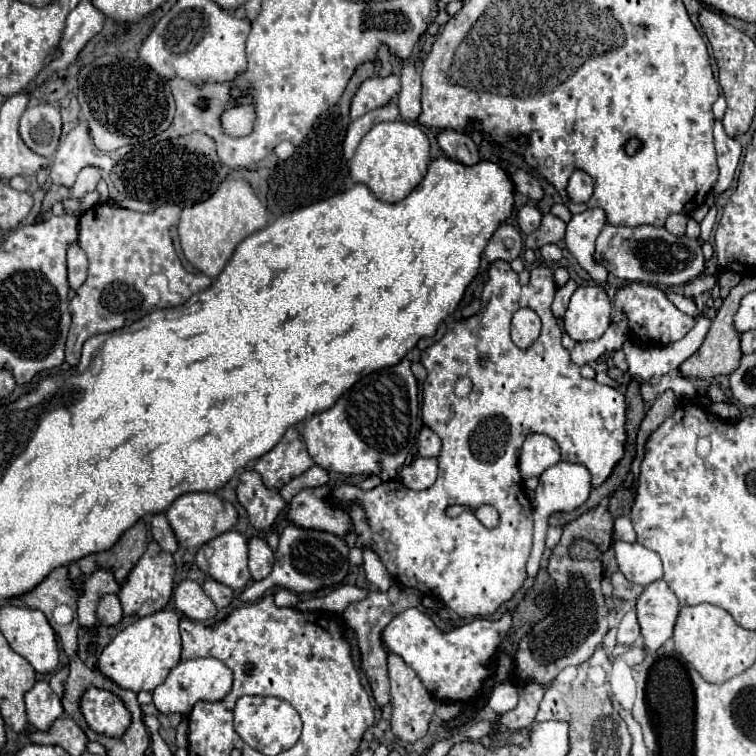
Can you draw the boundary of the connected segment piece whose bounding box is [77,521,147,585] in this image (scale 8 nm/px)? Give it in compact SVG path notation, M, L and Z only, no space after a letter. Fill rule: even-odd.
M139 521L135 527L131 527L121 535L121 539L115 543L113 549L83 557L81 561L77 561L77 565L85 577L93 575L99 567L109 569L117 577L117 583L123 585L125 583L123 579L127 579L127 575L131 573L133 565L141 559L145 549L147 549L147 527L145 521Z

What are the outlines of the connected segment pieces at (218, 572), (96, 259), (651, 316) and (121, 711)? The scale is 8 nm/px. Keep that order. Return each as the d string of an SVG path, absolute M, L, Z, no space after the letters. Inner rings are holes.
M227 531L205 543L197 551L195 563L203 573L209 573L211 579L237 591L245 589L251 579L247 567L247 539L237 531Z
M99 203L79 217L79 245L89 257L89 277L69 303L73 321L67 337L65 361L71 367L79 363L81 347L89 337L131 325L151 311L149 295L145 295L145 281L153 273L173 273L173 281L193 283L193 293L199 293L211 285L211 277L187 273L173 249L169 229L171 225L177 225L179 215L181 207L177 205L161 205L151 213L139 213Z
M629 283L623 285L615 299L615 311L625 313L627 321L629 321L629 329L633 331L635 337L639 337L641 341L657 341L657 343L675 343L681 337L685 337L689 333L689 329L695 325L695 319L681 313L665 295L663 289L655 287L655 285L643 285L643 283Z
M95 687L83 695L81 713L93 731L109 737L121 737L131 723L131 713L125 709L123 701L117 695Z

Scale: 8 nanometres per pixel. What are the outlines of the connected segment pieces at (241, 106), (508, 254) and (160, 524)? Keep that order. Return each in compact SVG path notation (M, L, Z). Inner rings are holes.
M237 85L231 87L231 101L235 103L231 111L223 111L219 121L223 127L223 133L231 137L245 137L253 131L255 123L255 109L251 95L243 93Z
M499 225L499 229L493 233L491 241L487 243L483 255L489 263L503 259L503 261L513 261L515 257L519 257L523 251L523 239L521 233L513 227L513 225ZM511 239L511 243L509 243Z
M157 513L151 517L151 533L153 539L161 545L161 549L165 549L167 553L175 553L179 549L177 539L169 527L169 521L165 517L165 513Z

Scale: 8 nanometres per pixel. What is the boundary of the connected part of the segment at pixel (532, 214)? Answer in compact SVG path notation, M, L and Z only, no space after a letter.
M523 205L519 211L517 211L517 223L521 227L523 233L531 233L539 227L539 221L541 221L541 213L537 207L533 205Z

